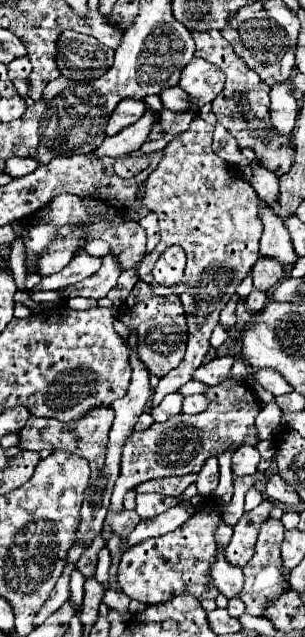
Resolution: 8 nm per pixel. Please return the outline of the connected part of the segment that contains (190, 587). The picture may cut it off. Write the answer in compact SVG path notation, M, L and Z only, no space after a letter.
M205 508L201 512L195 512L183 526L179 526L179 530L173 530L171 534L159 538L149 538L147 542L139 542L137 546L127 548L119 564L121 590L133 600L145 604L167 602L183 592L195 594L195 598L199 600L217 598L219 590L213 584L209 570L217 556L215 530L219 522L221 508Z

